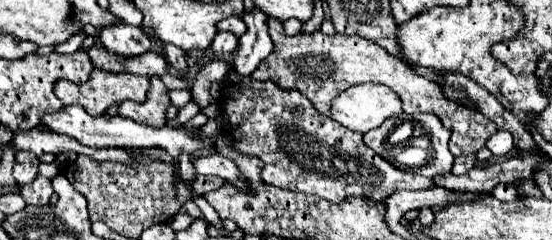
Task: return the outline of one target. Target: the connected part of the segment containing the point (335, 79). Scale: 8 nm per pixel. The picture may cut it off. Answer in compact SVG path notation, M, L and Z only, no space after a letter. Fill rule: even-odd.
M269 17L269 35L275 45L273 53L261 62L251 76L261 81L271 79L283 89L297 89L323 115L329 115L329 105L333 97L337 97L341 91L353 85L379 83L399 95L405 113L429 111L441 117L443 125L453 133L449 141L449 151L453 153L453 157L477 153L479 149L485 147L487 139L493 133L497 133L497 127L485 115L457 101L447 99L441 93L439 85L433 85L433 81L425 81L425 77L417 77L417 73L413 73L413 69L405 61L397 61L397 57L389 57L389 53L373 41L367 41L357 35L339 35L339 33L327 37L321 31L315 31L311 35L289 37L285 35L281 23L277 23L277 19L273 17Z

